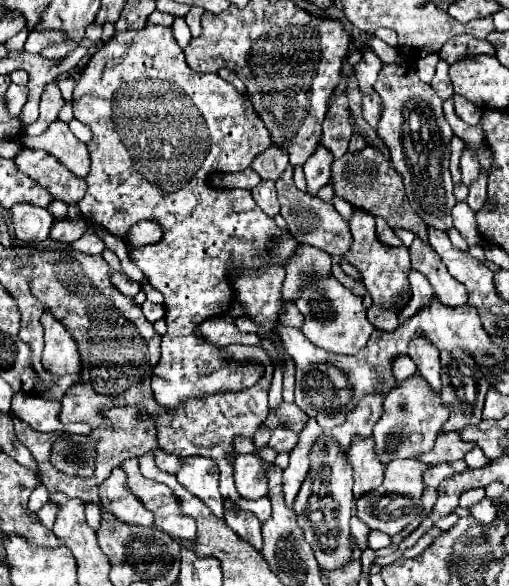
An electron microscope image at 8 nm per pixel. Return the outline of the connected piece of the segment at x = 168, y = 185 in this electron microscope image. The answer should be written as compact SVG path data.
M146 24L142 30L134 30L134 32L132 30L118 32L118 34L114 34L114 38L110 42L106 42L102 48L98 48L98 52L90 58L90 62L82 70L80 80L76 82L76 88L74 88L74 118L84 122L86 126L90 126L90 130L94 134L92 142L88 144L92 166L90 166L90 174L84 178L88 188L86 188L84 198L78 202L82 218L88 224L100 226L106 232L110 232L114 236L120 236L120 238L140 220L158 222L162 232L164 232L164 236L156 244L142 246L142 248L138 248L130 254L130 258L136 262L136 266L148 276L152 286L156 290L160 290L162 296L164 296L164 308L166 308L166 318L164 320L168 324L168 332L162 336L162 358L156 364L156 368L152 370L152 392L154 392L156 402L162 404L162 406L168 406L168 408L176 408L178 404L182 404L190 398L204 398L204 396L210 396L210 394L240 392L240 390L252 388L264 376L264 364L258 364L258 362L252 362L252 360L226 358L218 346L212 346L204 336L198 334L198 326L208 318L216 318L216 316L222 316L224 312L228 312L228 308L232 306L234 296L236 296L234 286L232 286L230 280L234 278L234 274L238 270L260 270L268 264L284 266L294 256L294 252L298 250L296 238L288 230L280 228L270 216L266 216L260 210L260 206L254 202L250 190L220 190L220 188L214 188L208 180L208 176L216 174L216 172L230 172L230 170L240 172L240 170L248 168L258 154L262 154L264 150L268 150L272 146L270 132L266 130L262 118L250 106L246 96L240 90L236 90L232 84L228 84L226 80L222 80L218 74L202 74L202 72L194 72L192 68L188 68L188 64L184 60L184 54L182 54L182 48L178 46L178 42L172 36L172 30L164 28L164 26L152 26L152 24Z

